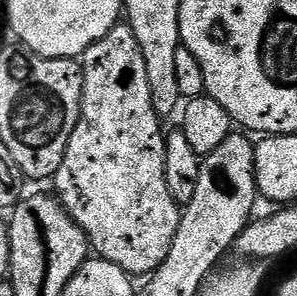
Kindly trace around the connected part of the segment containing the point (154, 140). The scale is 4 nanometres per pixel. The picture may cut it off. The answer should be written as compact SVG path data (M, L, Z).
M128 23L115 25L104 39L100 39L84 54L86 92L82 118L68 143L64 163L52 178L57 194L70 216L77 222L95 250L105 260L116 263L124 272L153 274L160 268L174 245L182 213L172 195L166 178L166 139L152 101L152 83L148 83L148 63L144 51Z

